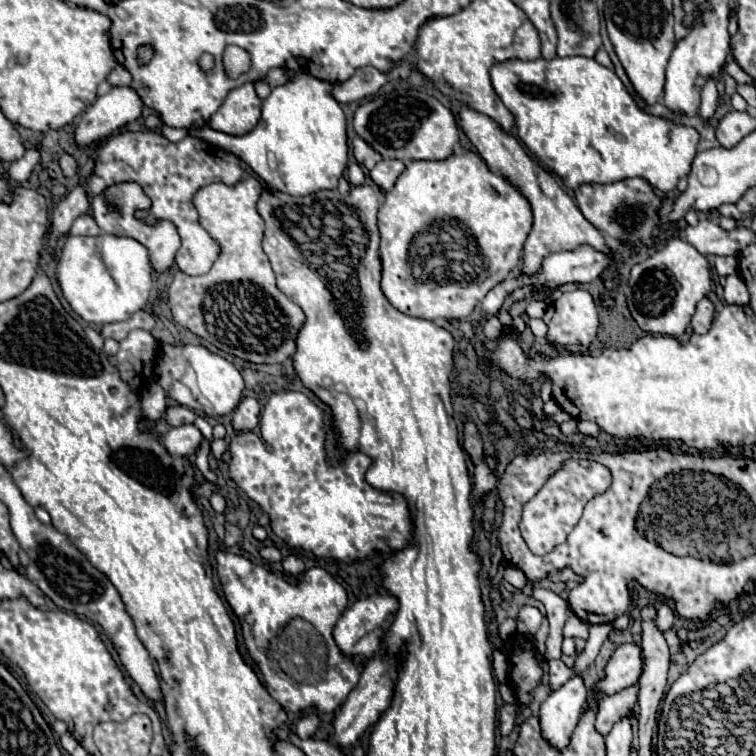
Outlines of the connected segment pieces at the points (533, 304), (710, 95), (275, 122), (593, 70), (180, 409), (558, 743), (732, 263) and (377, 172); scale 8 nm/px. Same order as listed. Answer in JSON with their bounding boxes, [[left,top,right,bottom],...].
[[525,300,547,318],[701,80,717,120],[189,70,347,196],[491,56,699,194],[167,406,197,426],[539,678,589,752],[715,256,737,276],[369,160,405,192]]

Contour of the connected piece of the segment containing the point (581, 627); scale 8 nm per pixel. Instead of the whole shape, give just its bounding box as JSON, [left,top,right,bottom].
[563,614,589,640]

